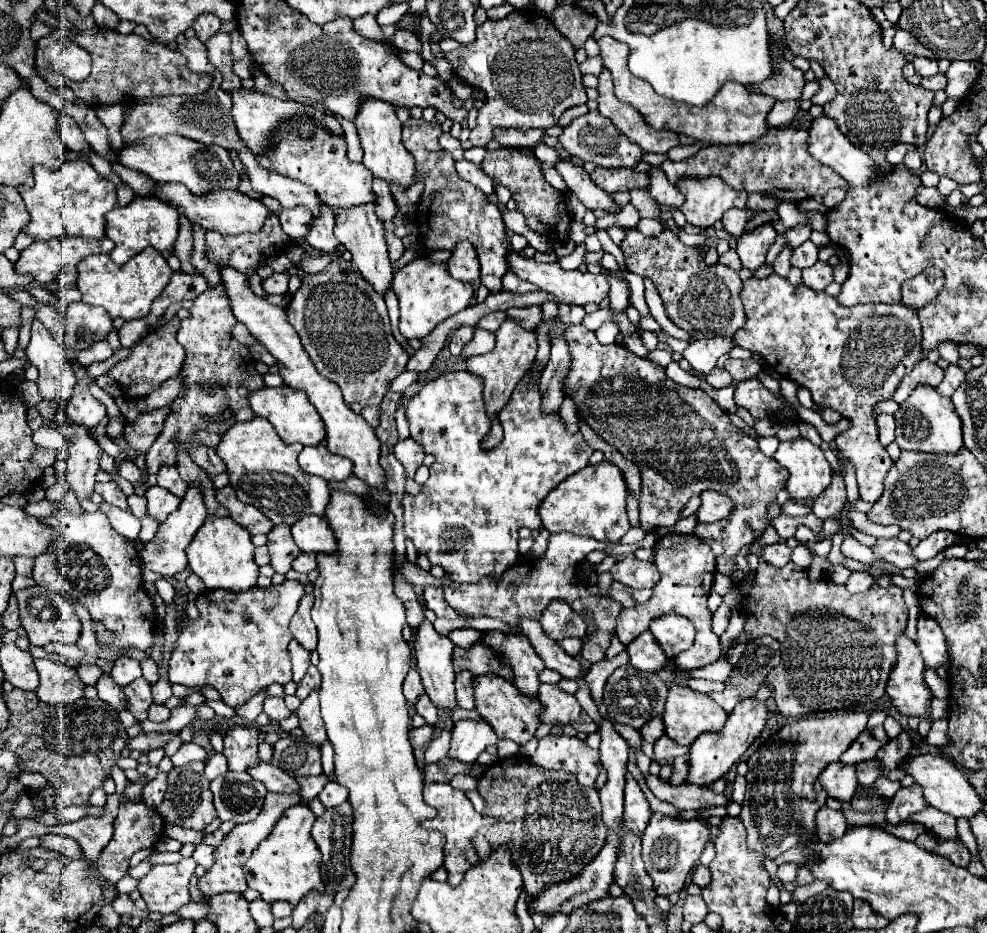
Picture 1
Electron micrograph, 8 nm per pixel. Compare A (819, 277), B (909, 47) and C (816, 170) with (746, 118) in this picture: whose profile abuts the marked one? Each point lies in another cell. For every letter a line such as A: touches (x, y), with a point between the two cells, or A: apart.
A: apart
B: apart
C: touches (740, 143)

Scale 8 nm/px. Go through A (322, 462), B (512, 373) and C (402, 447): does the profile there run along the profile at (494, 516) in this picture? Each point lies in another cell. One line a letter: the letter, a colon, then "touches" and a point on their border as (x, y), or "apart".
A: apart
B: touches (497, 415)
C: touches (419, 442)

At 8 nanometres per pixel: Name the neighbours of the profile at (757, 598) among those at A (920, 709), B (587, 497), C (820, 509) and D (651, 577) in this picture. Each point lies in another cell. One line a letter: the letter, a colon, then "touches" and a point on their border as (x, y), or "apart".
A: touches (895, 663)
B: apart
C: apart
D: apart

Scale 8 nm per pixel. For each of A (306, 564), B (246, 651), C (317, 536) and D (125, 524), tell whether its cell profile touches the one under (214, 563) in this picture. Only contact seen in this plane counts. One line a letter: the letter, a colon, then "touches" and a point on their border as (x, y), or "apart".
A: apart
B: touches (230, 591)
C: apart
D: apart

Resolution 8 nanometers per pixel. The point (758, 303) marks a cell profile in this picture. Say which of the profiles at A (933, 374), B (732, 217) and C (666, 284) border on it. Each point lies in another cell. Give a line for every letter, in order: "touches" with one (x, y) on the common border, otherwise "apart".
A: touches (906, 374)
B: apart
C: touches (743, 308)

